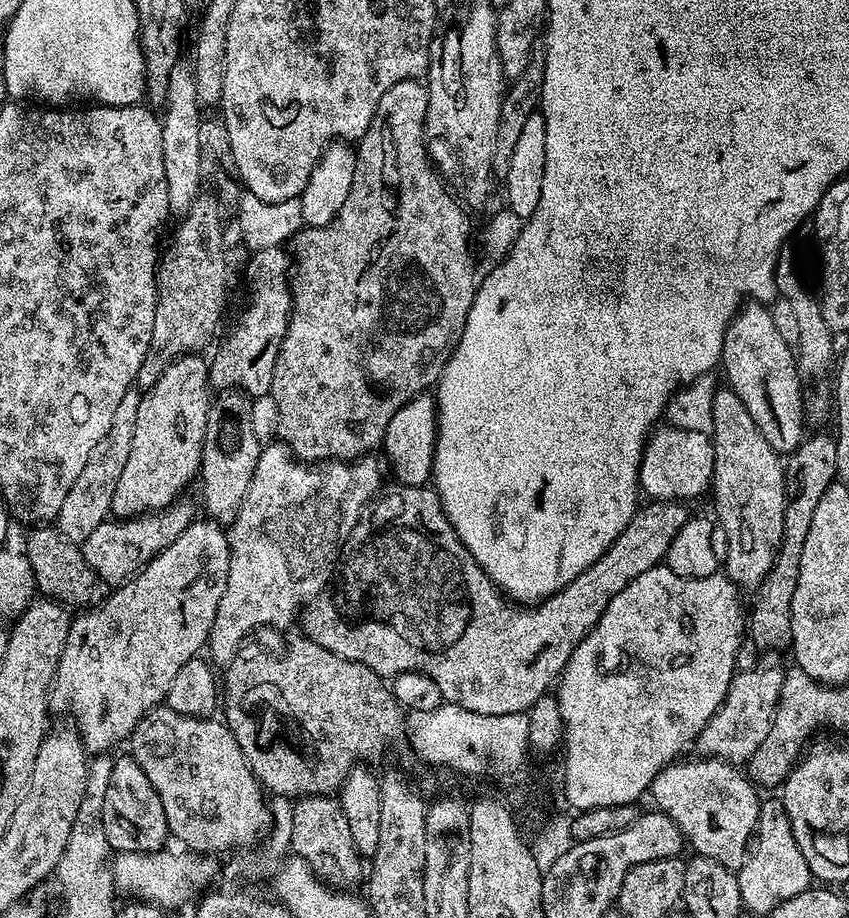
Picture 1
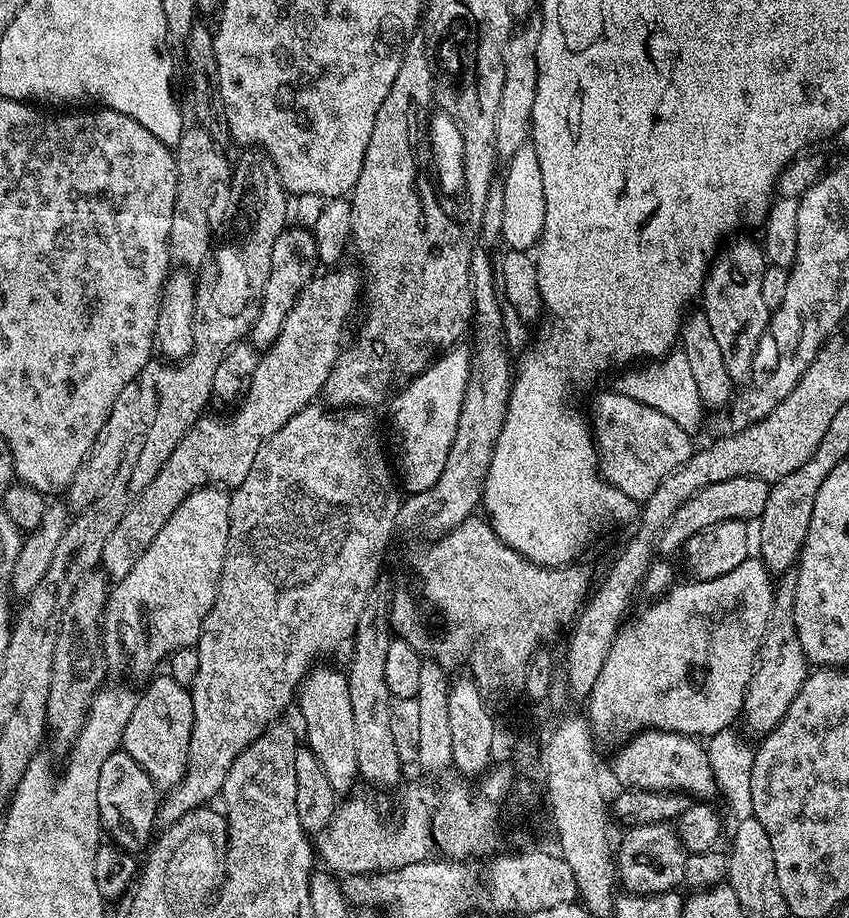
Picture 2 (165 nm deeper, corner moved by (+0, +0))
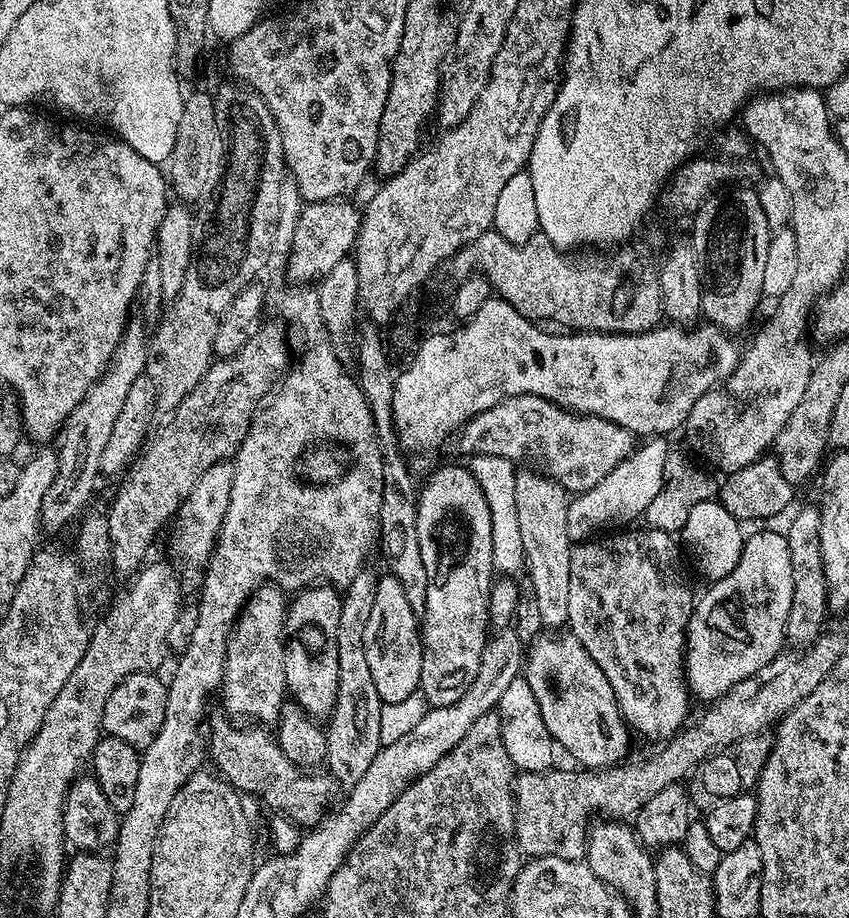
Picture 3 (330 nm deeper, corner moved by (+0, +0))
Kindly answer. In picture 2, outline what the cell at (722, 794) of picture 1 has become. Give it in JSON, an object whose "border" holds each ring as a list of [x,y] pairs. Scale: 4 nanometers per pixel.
{"border":[[[649,728],[635,733],[629,744],[624,744],[612,760],[612,776],[621,789],[637,788],[651,792],[682,792],[689,798],[708,802],[718,789],[712,773],[705,745],[699,739],[677,732],[661,732]]]}

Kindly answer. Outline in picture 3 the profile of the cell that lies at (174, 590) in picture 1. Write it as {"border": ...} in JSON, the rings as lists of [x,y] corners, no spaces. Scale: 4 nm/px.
{"border":[[[223,460],[210,466],[210,470],[206,470],[206,474],[198,478],[194,490],[190,490],[186,502],[182,502],[179,513],[171,525],[172,541],[169,542],[168,548],[172,551],[171,559],[178,565],[180,583],[185,589],[199,589],[204,579],[204,570],[208,567],[212,552],[216,548],[216,541],[220,539],[220,527],[230,506],[230,490],[233,486],[232,460]]]}

